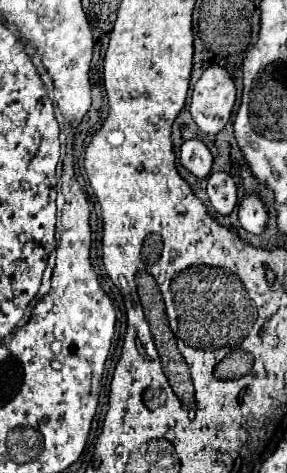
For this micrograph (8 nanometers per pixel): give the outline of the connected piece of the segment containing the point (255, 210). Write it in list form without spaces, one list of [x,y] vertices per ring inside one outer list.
[[[244,197],[240,209],[240,225],[248,231],[248,233],[262,233],[266,227],[266,209],[262,205],[262,201],[258,197]]]

